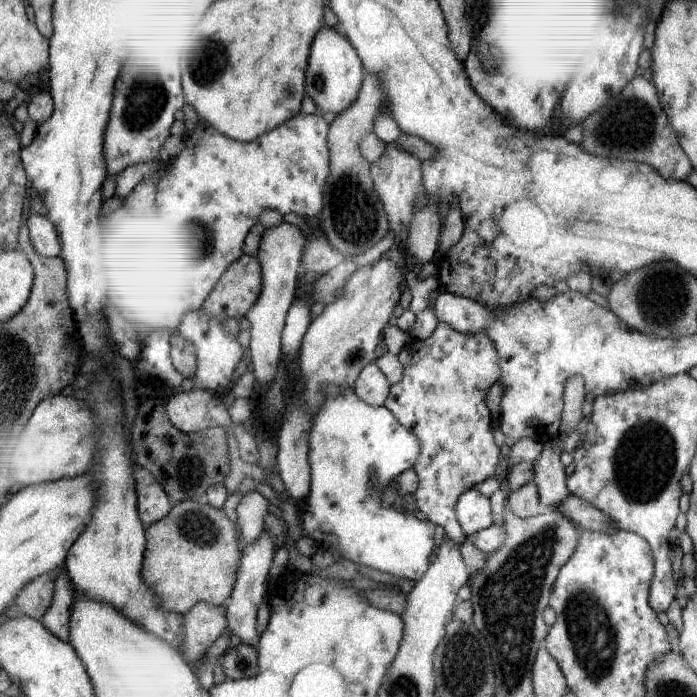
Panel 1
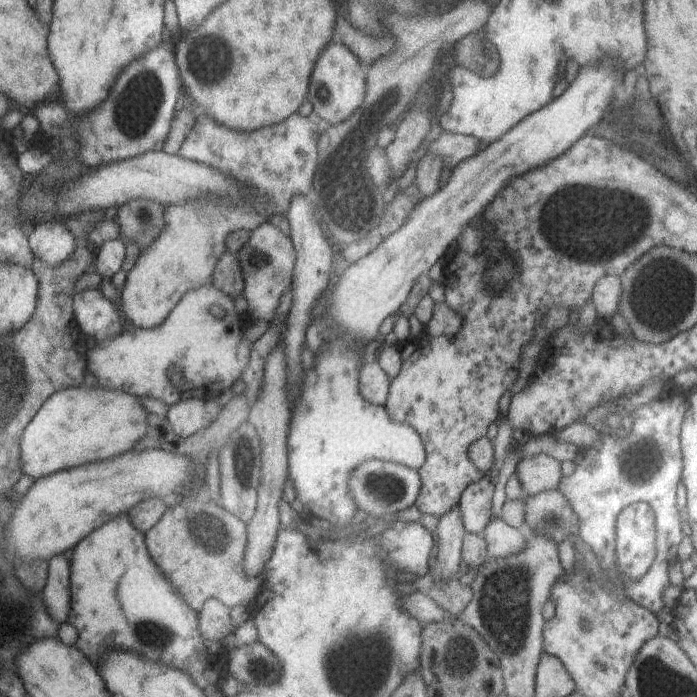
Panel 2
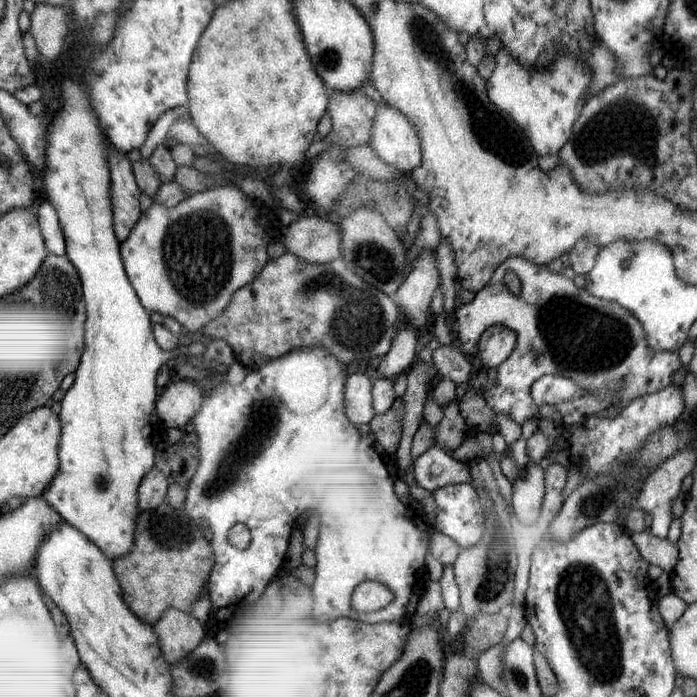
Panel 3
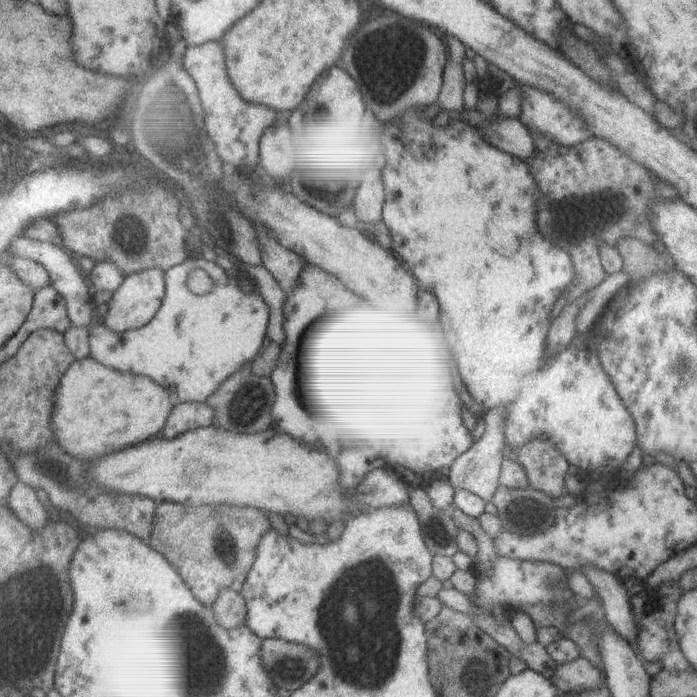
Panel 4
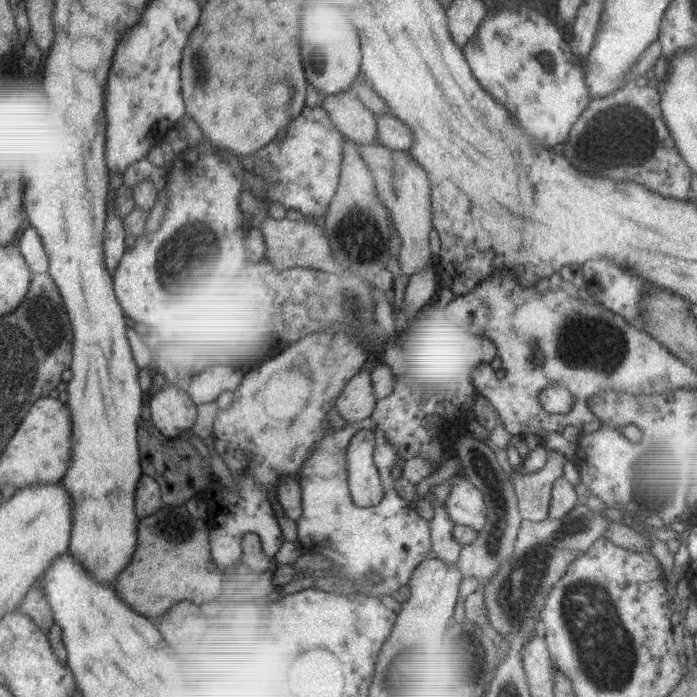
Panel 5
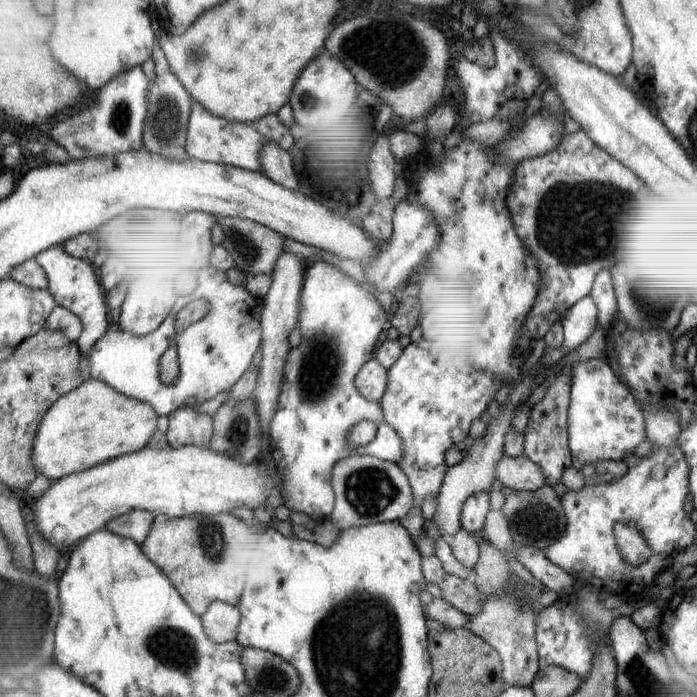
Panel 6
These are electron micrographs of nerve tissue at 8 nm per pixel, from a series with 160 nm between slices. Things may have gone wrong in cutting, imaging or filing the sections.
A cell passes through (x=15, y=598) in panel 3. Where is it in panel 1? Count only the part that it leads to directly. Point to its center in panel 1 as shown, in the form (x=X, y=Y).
(x=51, y=673)

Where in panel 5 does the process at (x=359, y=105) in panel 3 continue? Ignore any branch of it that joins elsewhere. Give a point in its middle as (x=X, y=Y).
(x=358, y=122)

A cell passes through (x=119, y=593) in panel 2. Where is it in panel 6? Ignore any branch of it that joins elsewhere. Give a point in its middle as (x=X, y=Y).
(x=124, y=628)

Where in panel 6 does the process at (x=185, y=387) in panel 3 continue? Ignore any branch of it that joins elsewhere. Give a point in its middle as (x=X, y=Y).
(x=186, y=427)

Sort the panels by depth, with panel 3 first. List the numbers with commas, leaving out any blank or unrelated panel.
3, 5, 1, 2, 6, 4

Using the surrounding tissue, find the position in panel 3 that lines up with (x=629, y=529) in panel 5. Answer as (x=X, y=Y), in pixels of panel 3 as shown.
(x=614, y=522)

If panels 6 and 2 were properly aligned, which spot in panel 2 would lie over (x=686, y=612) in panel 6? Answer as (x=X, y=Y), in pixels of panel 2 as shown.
(x=693, y=607)

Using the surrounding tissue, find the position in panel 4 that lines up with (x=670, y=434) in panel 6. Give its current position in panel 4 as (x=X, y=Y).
(x=664, y=430)

